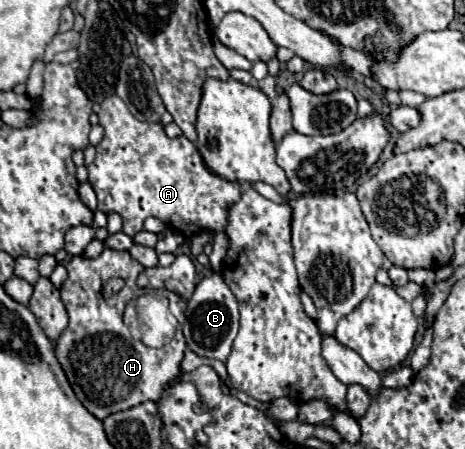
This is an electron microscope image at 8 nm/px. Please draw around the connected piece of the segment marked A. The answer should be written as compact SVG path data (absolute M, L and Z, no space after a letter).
M110 95L100 103L100 125L104 127L104 137L96 145L96 159L88 165L88 181L92 189L96 191L98 197L98 209L104 213L116 211L124 227L122 231L130 237L134 237L138 231L142 231L142 225L148 217L156 217L164 223L174 221L174 229L182 231L184 235L192 237L200 231L224 231L226 227L226 207L234 201L240 199L242 187L238 183L228 183L220 179L218 175L210 173L204 163L200 153L196 151L194 143L188 141L186 137L176 137L170 139L166 137L162 123L144 123L138 121L124 101L118 95Z

